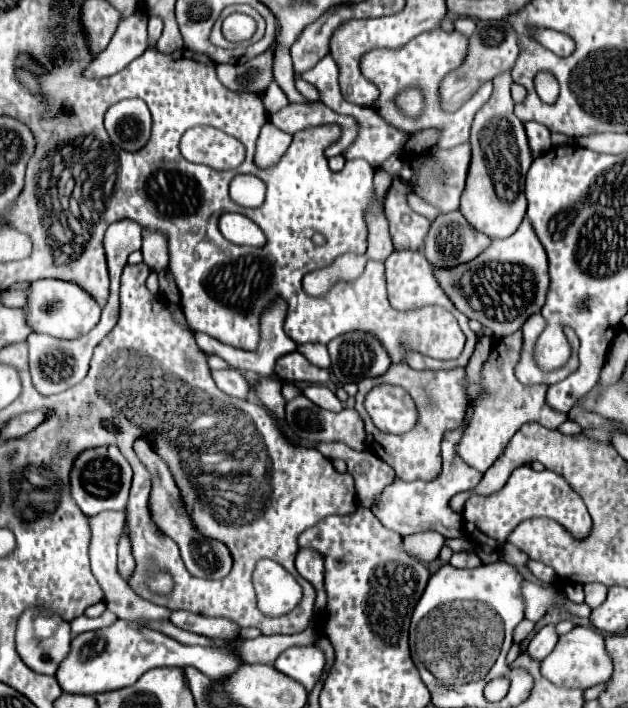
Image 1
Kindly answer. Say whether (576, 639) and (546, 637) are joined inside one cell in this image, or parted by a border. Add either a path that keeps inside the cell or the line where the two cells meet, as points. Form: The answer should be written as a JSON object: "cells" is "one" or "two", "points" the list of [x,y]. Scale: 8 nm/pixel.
{"cells":"two","points":[[540,662],[542,662],[554,650],[554,647],[557,645],[559,636]]}

